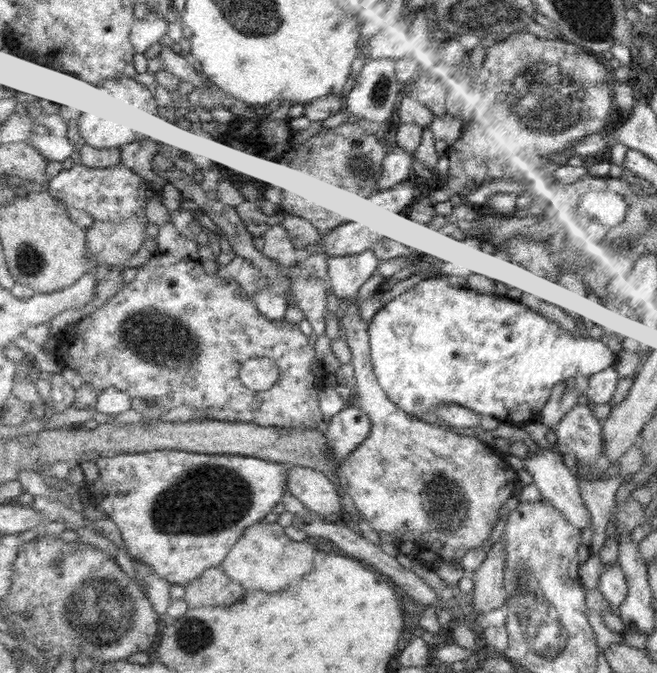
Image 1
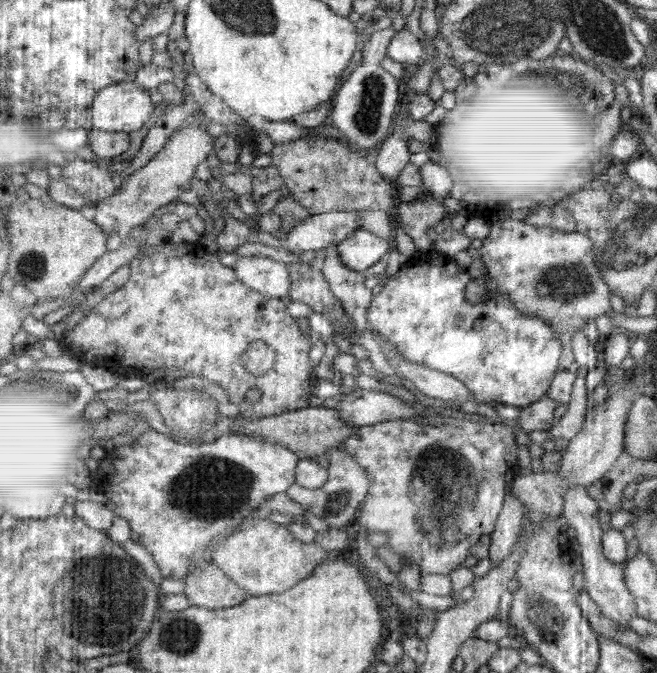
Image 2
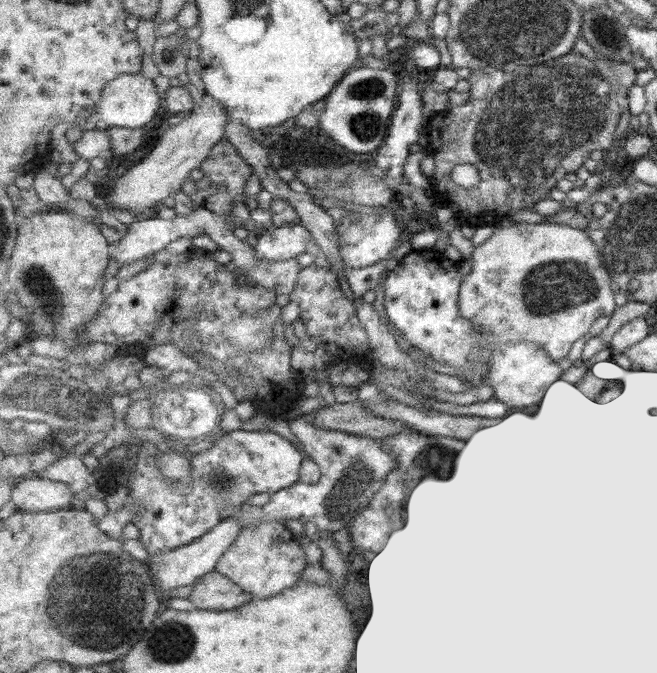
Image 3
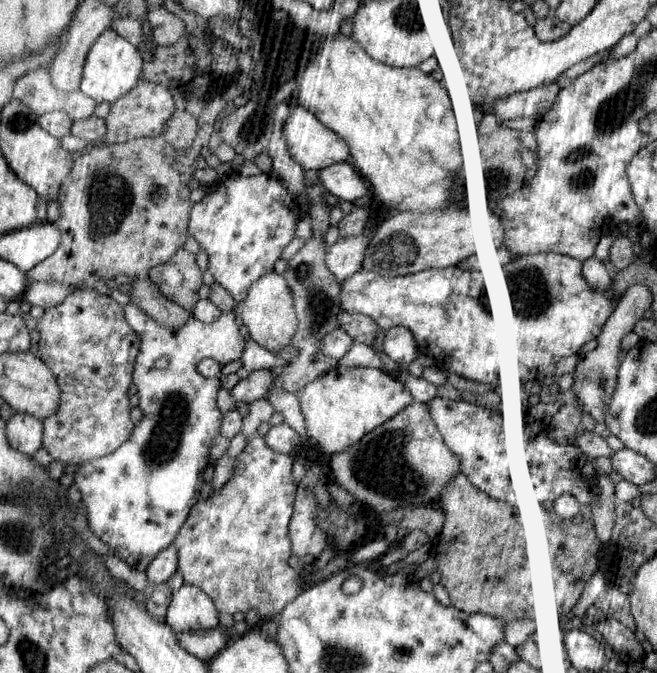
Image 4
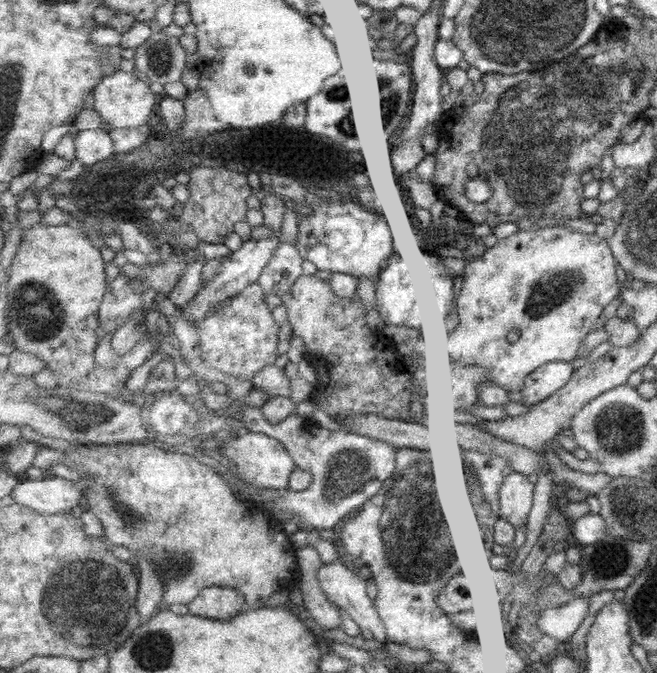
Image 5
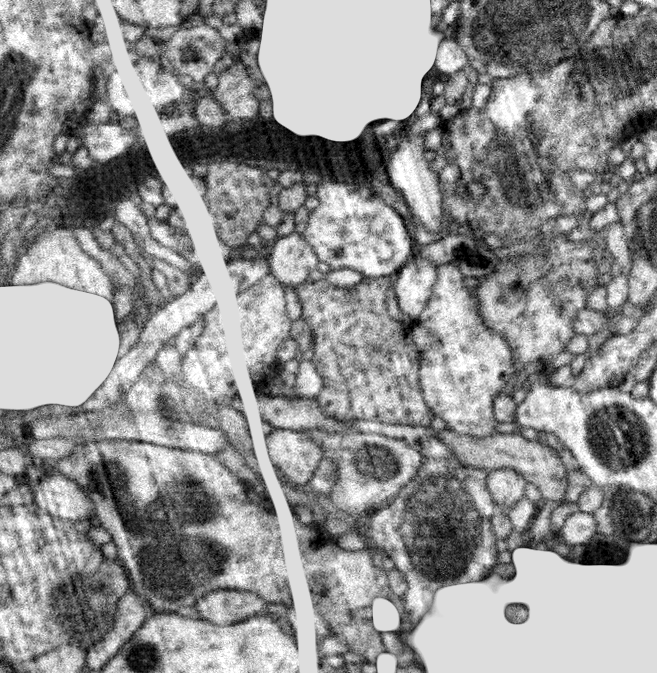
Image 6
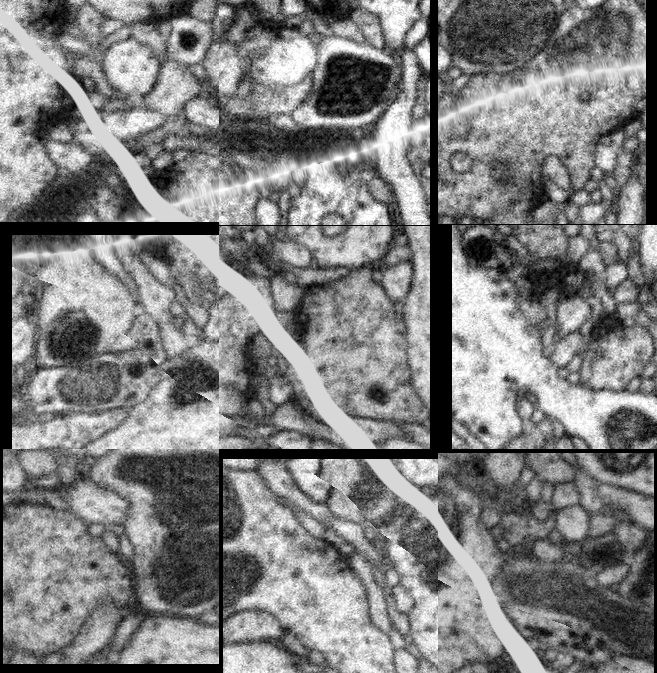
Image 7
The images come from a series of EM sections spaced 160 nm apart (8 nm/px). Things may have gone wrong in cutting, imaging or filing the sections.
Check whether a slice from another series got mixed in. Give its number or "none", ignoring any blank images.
4

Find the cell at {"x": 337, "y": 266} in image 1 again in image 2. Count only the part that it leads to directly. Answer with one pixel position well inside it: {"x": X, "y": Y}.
{"x": 362, "y": 251}

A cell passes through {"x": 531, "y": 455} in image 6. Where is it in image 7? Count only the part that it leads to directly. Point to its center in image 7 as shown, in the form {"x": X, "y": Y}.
{"x": 544, "y": 461}

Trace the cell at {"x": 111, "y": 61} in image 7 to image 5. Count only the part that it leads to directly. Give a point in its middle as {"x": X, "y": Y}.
{"x": 124, "y": 102}

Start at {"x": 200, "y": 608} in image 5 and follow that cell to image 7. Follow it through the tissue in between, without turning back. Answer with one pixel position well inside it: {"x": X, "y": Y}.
{"x": 245, "y": 627}

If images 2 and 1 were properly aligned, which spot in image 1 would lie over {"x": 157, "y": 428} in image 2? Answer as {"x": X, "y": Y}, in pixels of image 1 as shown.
{"x": 157, "y": 441}

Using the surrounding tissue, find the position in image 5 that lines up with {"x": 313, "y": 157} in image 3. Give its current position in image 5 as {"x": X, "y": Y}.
{"x": 303, "y": 160}

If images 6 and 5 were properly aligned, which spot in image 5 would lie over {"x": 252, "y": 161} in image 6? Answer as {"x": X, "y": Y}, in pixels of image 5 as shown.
{"x": 230, "y": 168}

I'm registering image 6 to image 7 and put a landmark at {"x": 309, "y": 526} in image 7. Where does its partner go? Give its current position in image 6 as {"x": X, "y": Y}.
{"x": 303, "y": 507}

